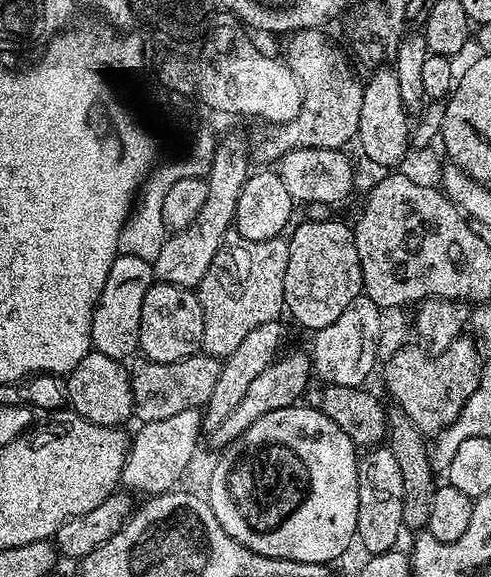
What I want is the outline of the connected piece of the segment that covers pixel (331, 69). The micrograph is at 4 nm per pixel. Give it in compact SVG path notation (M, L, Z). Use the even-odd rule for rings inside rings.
M318 28L297 30L287 39L284 61L301 82L301 108L292 120L271 125L261 136L258 154L264 160L276 162L288 151L310 147L343 149L358 135L363 79L353 74L343 52L322 33Z

